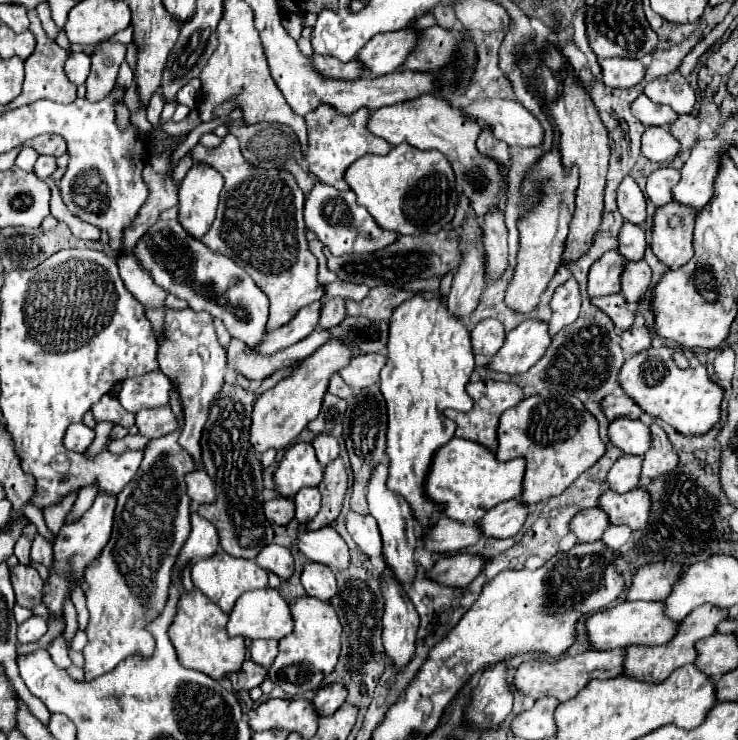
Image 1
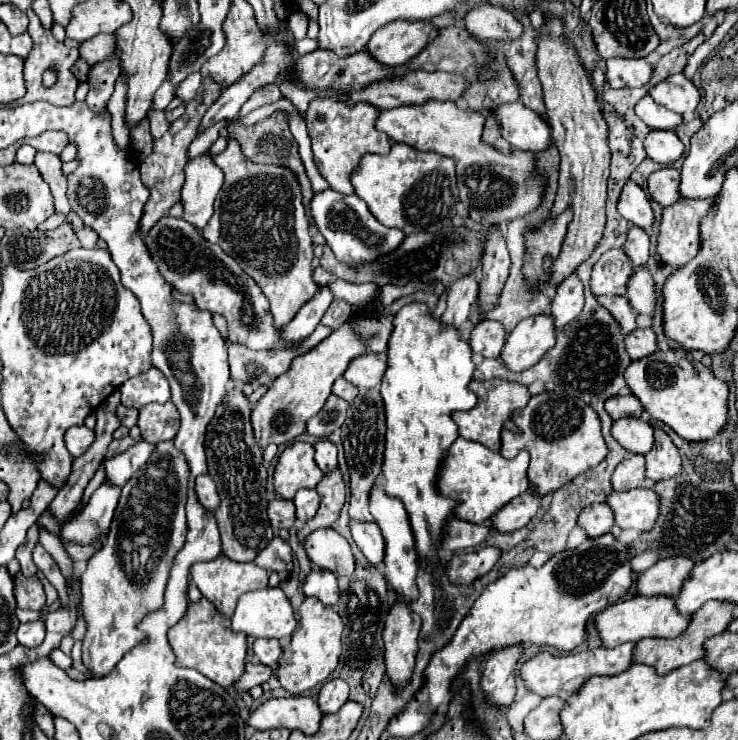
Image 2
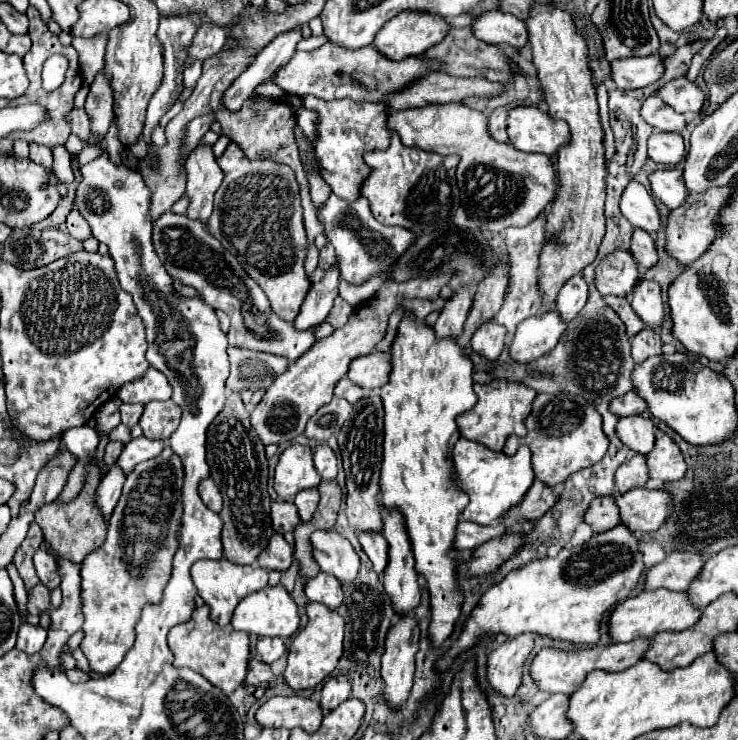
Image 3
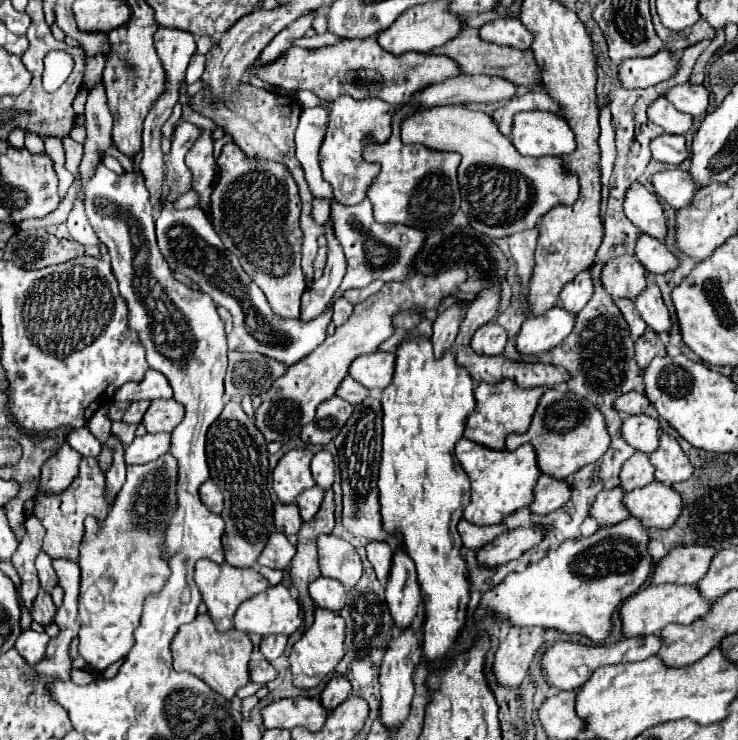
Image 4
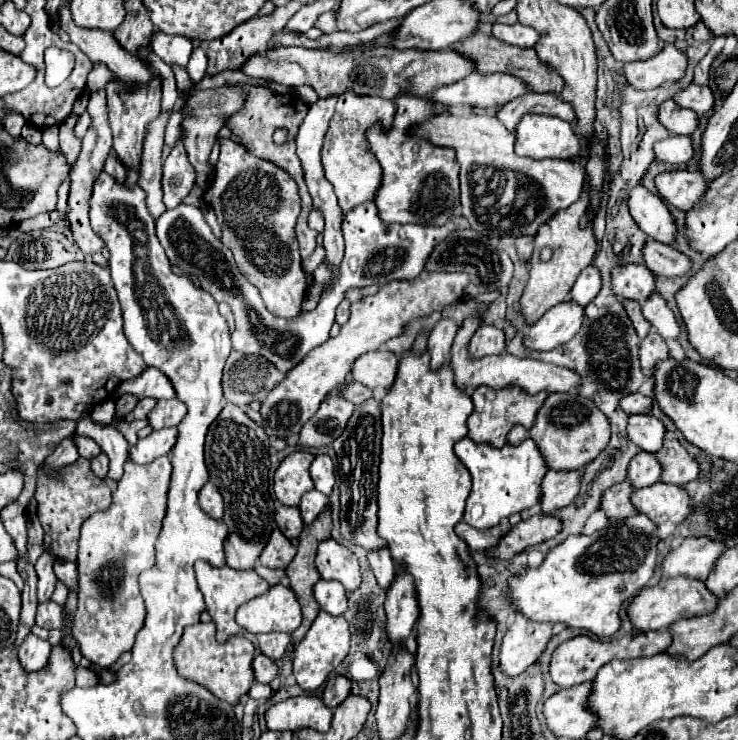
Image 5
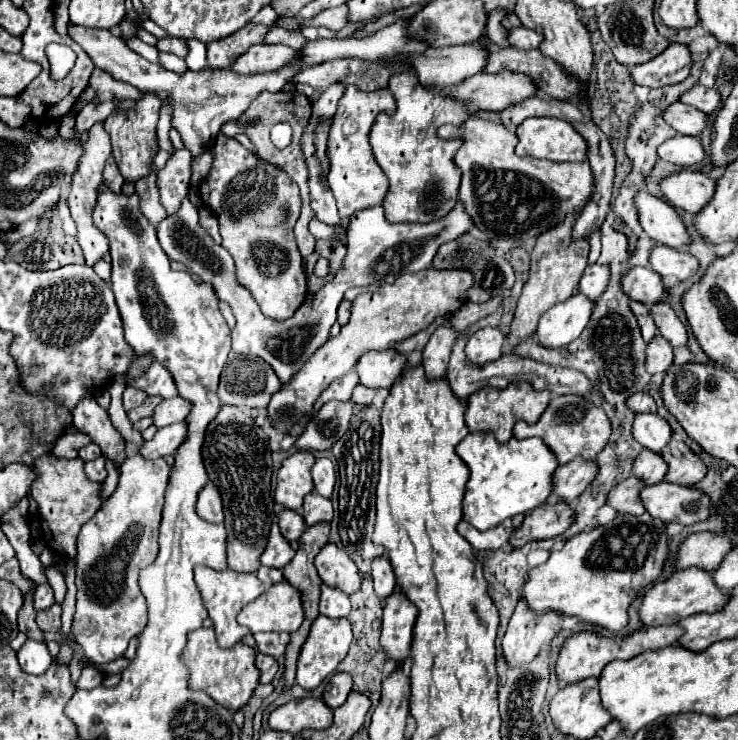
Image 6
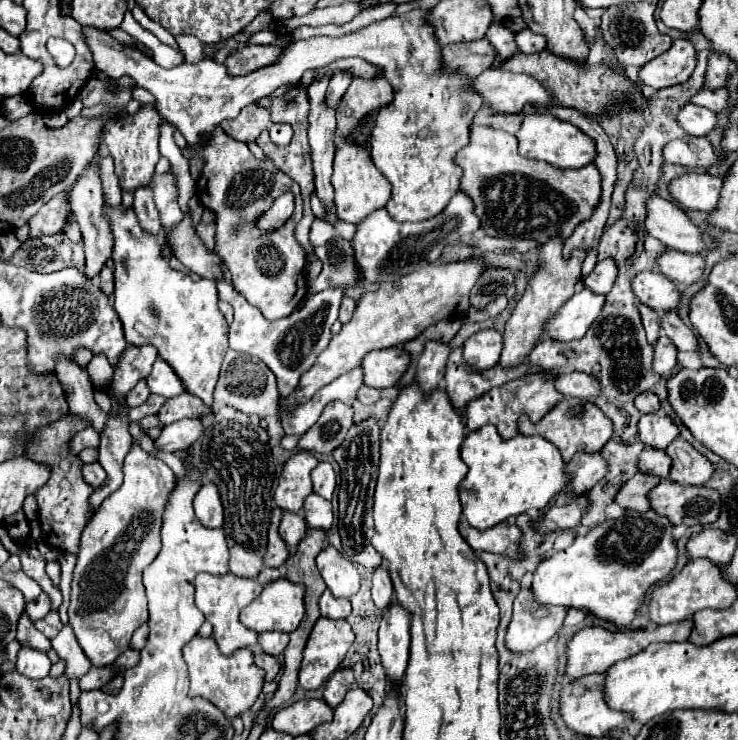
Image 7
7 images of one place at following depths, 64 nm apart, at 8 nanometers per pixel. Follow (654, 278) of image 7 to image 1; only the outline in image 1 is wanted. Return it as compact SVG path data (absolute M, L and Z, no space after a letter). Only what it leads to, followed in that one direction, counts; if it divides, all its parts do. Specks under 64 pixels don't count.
M610 250L602 258L598 258L588 274L588 296L594 298L620 292L618 278L622 274L622 266L624 258L616 250Z

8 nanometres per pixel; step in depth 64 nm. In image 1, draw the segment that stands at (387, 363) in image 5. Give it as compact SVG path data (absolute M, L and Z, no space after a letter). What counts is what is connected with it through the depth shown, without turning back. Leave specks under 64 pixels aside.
M358 354L338 374L350 388L366 388L378 382L384 364L386 364L384 354Z

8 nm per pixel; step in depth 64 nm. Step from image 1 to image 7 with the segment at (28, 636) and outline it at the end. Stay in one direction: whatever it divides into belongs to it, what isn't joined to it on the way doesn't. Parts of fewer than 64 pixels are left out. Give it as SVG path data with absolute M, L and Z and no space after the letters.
M22 646L22 650L18 652L18 662L16 668L20 674L28 676L28 678L44 678L50 672L50 658L38 650L38 648L30 648L30 646Z

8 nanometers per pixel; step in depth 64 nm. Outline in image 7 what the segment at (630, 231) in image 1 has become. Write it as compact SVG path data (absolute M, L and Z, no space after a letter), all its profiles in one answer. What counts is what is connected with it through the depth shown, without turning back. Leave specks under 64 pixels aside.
M666 250L662 256L658 256L658 268L660 272L678 282L678 284L692 284L698 280L698 270L704 268L704 258L698 254L686 254L678 250Z

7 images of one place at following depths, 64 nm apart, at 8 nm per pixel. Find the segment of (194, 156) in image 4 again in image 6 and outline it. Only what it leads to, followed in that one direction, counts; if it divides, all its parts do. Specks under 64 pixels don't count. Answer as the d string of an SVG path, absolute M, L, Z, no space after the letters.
M68 22L68 32L70 38L82 46L82 50L92 58L96 68L102 68L110 72L116 80L128 82L136 86L138 90L158 90L162 102L172 96L174 102L174 114L172 114L172 126L180 132L184 146L192 152L192 158L202 156L204 152L210 150L214 138L220 132L220 126L226 122L236 120L250 104L252 100L268 90L271 93L277 93L288 84L290 74L294 70L282 70L282 74L254 74L254 76L242 76L232 70L200 70L192 72L188 70L184 76L178 76L174 72L164 70L158 64L152 64L144 60L140 54L130 50L122 38L114 36L110 30L86 30L82 26L74 26Z

